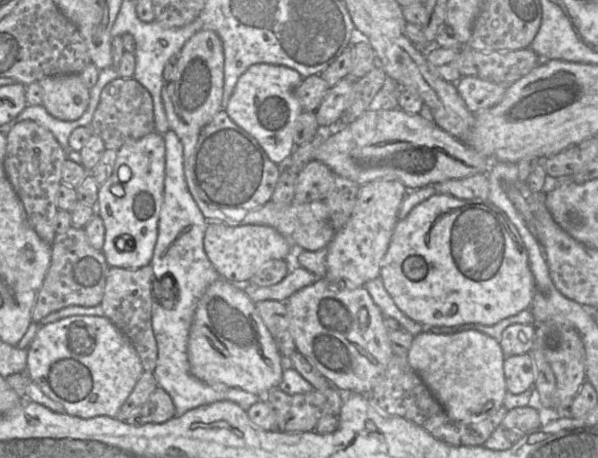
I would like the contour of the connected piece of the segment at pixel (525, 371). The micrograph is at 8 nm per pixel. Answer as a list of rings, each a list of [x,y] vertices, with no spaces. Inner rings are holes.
[[[529,352],[505,357],[506,389],[515,395],[532,388],[535,383],[535,363]]]

